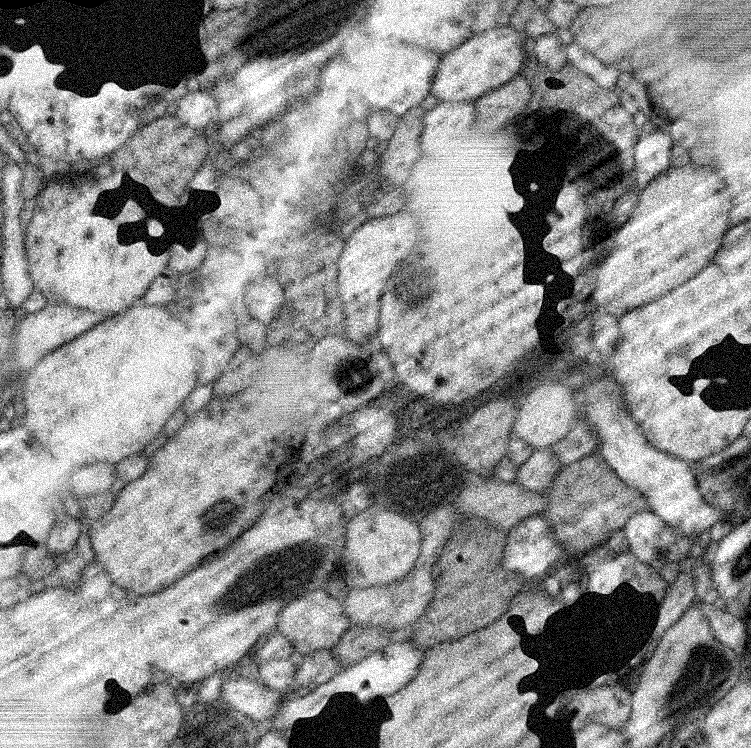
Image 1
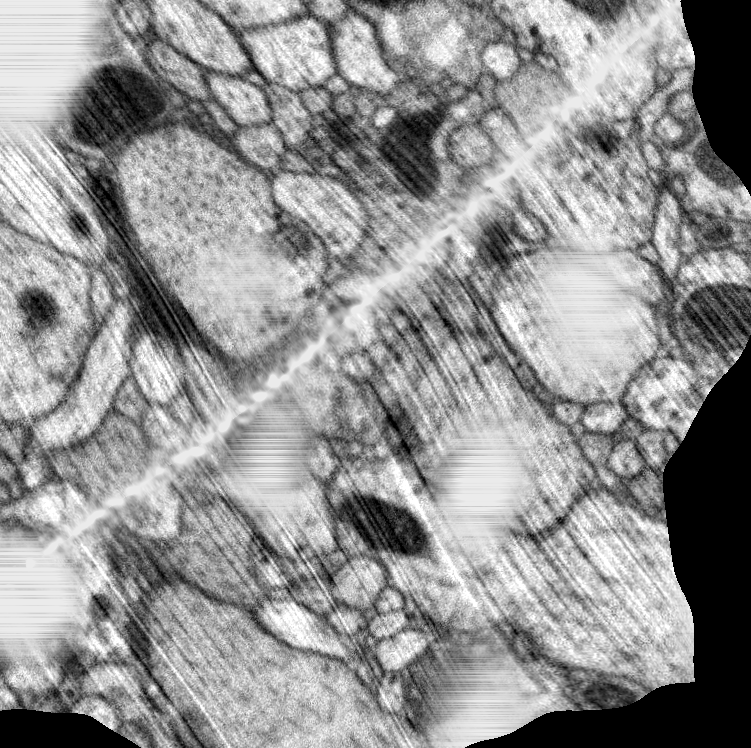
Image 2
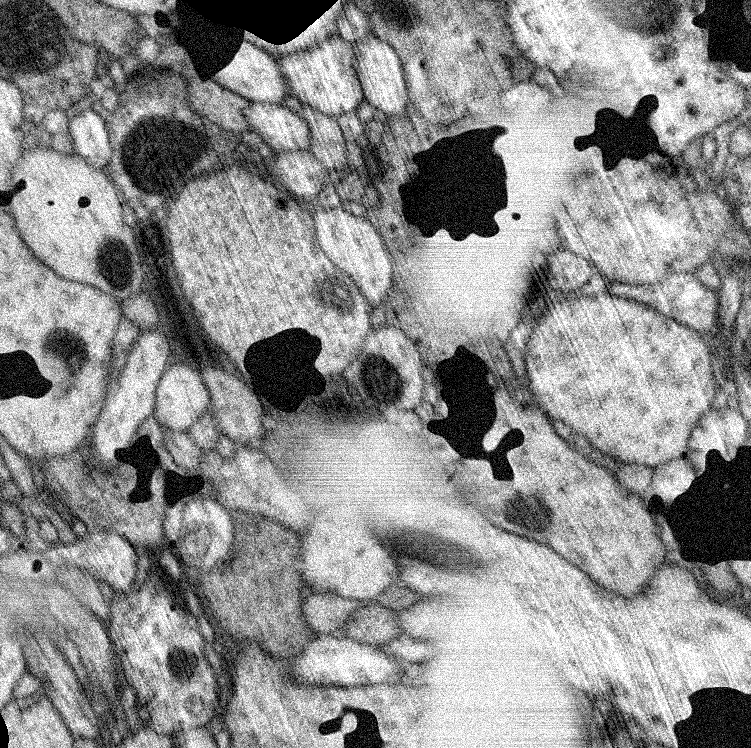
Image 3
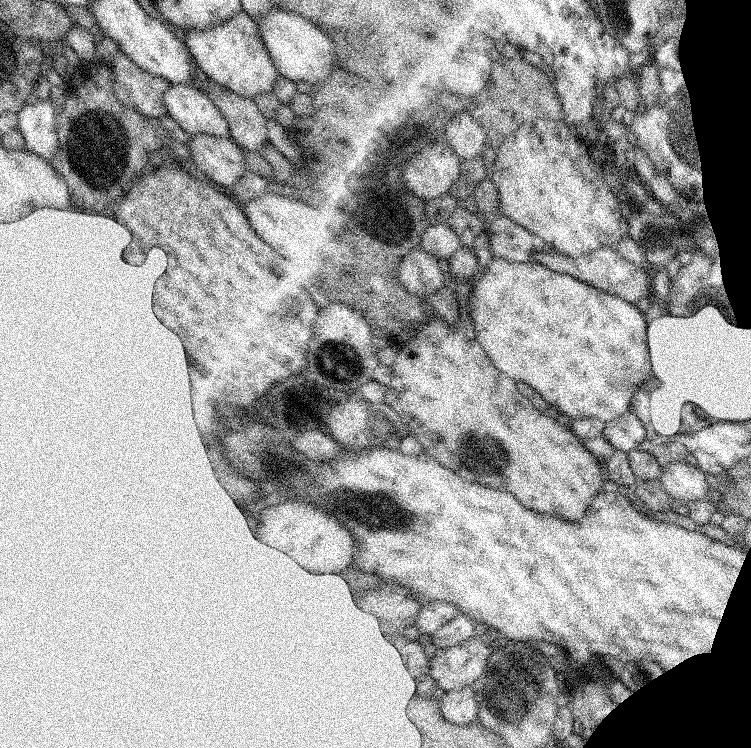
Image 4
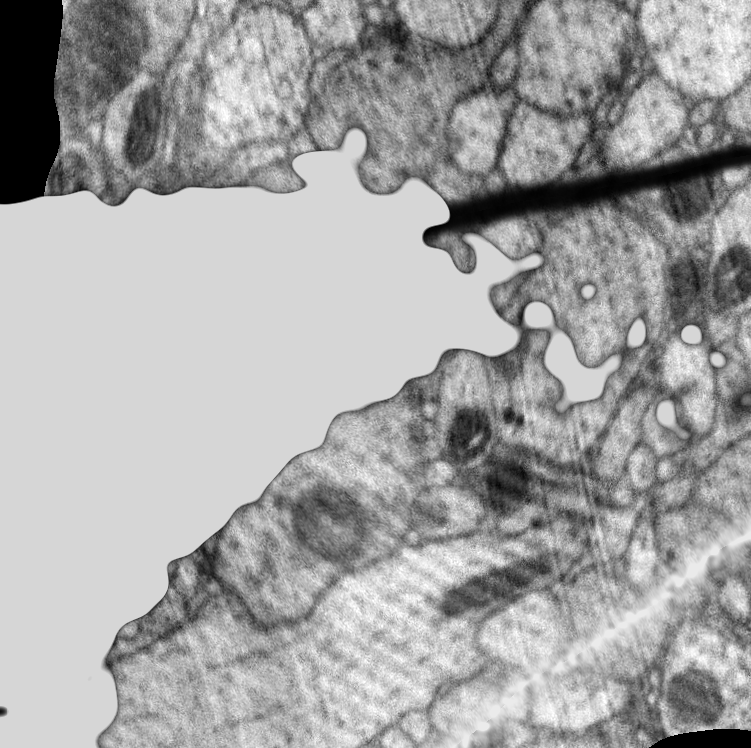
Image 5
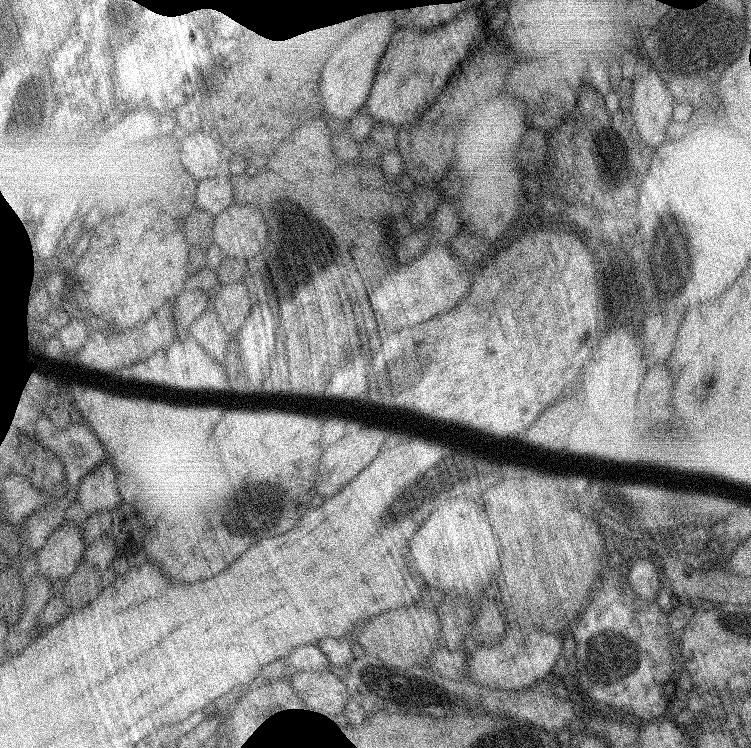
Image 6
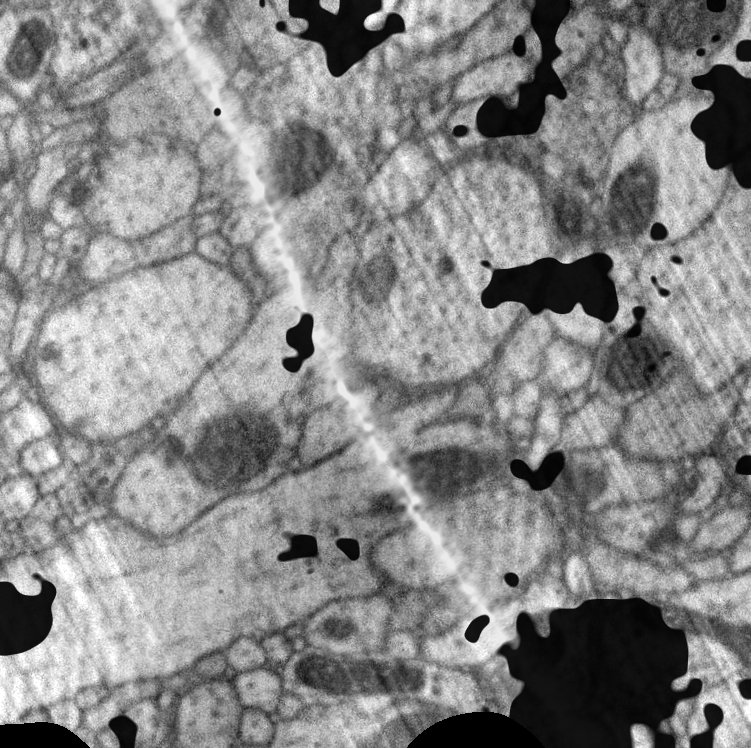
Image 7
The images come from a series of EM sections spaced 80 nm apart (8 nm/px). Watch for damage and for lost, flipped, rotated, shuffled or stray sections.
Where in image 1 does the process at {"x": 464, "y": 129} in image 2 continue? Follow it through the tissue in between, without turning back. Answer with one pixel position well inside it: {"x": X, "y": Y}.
{"x": 237, "y": 204}

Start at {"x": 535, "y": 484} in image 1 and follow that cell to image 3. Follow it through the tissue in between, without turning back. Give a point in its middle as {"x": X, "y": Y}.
{"x": 183, "y": 452}

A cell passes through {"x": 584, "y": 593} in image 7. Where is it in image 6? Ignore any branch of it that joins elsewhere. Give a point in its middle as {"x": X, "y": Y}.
{"x": 643, "y": 579}

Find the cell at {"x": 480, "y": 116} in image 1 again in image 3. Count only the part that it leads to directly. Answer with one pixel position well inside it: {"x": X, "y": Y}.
{"x": 222, "y": 106}

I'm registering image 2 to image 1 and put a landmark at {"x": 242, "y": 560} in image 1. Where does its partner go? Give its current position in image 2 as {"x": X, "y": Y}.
{"x": 435, "y": 518}

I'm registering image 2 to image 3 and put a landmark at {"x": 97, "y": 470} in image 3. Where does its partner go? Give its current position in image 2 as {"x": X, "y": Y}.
{"x": 64, "y": 425}

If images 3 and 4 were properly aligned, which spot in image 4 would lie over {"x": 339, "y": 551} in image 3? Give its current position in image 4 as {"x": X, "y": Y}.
{"x": 307, "y": 534}

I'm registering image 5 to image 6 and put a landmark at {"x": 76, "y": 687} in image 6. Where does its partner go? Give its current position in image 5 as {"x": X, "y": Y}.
{"x": 186, "y": 701}

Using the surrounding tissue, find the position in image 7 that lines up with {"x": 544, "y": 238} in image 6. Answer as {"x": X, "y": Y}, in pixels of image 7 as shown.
{"x": 501, "y": 163}

